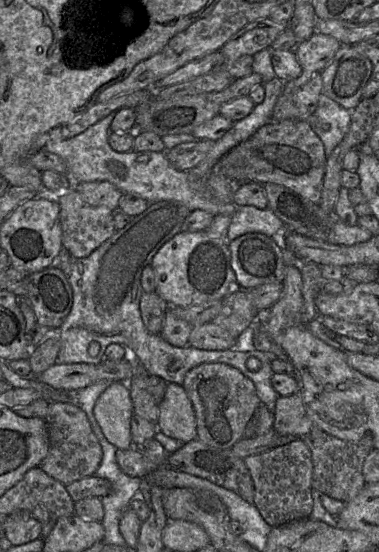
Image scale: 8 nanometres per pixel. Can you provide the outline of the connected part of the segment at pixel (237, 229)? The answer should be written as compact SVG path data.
M252 205L239 206L232 217L232 223L225 238L228 245L247 233L262 233L271 238L280 239L286 229L285 224L269 208L259 209Z

